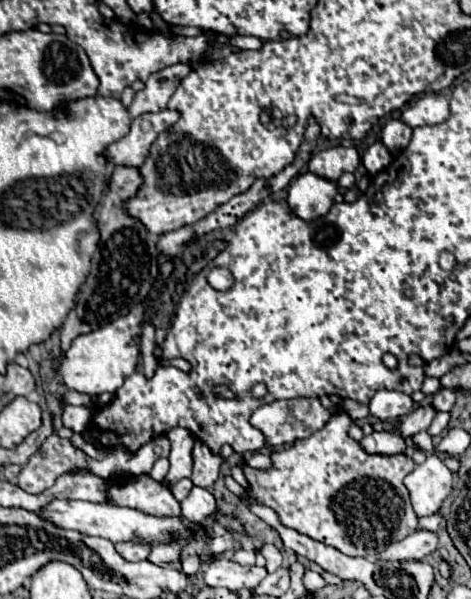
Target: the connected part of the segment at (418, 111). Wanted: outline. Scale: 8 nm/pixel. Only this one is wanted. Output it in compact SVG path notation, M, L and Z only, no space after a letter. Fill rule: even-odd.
M441 93L425 94L417 97L405 107L401 121L409 127L443 123L449 117L449 101Z

